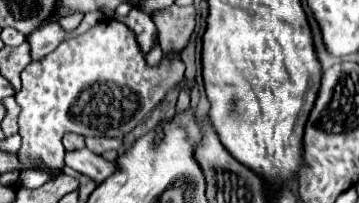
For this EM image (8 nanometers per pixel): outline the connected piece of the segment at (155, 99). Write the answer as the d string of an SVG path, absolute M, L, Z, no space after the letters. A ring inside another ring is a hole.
M104 20L90 28L86 34L64 40L54 52L38 62L30 62L22 72L22 92L16 94L16 102L22 108L18 124L22 136L20 160L22 162L42 162L50 168L64 166L64 146L62 136L74 132L80 136L108 136L120 138L134 130L164 98L164 90L174 88L184 80L184 64L180 58L164 58L158 68L148 68L144 54L140 52L134 32L120 22ZM154 86L160 86L162 92L150 94Z

